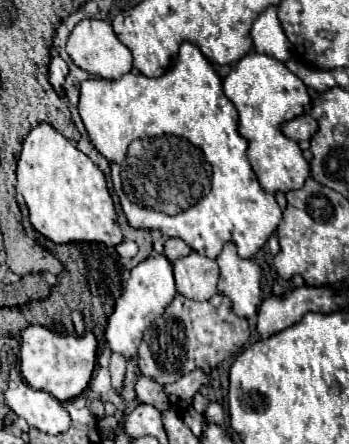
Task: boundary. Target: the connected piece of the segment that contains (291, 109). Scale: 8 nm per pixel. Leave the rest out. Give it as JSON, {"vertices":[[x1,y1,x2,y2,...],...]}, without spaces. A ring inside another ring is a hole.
{"vertices":[[250,52,236,62,232,72,224,78,224,94,238,110,238,132,248,140,246,156,260,186,270,194,286,194,302,188,304,180,310,176,310,166,304,160,300,146,282,134,280,124,294,120,298,114,304,114,310,108,312,98,306,84,280,60]]}

